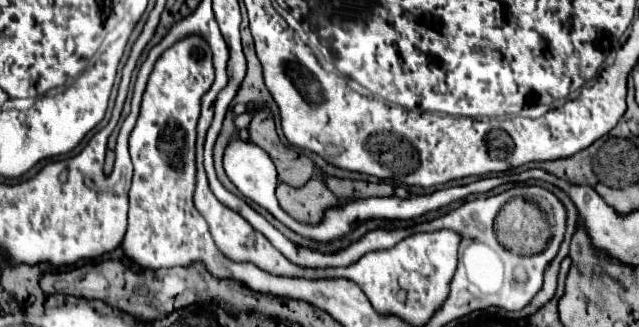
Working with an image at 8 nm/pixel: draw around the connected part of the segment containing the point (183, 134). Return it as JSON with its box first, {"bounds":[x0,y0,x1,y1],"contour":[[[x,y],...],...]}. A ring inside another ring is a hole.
{"bounds":[121,35,251,287],"contour":[[[201,35],[179,39],[155,63],[143,93],[141,115],[129,137],[135,171],[129,191],[129,227],[121,247],[131,261],[145,269],[185,267],[191,261],[203,261],[211,275],[237,279],[251,287],[251,275],[235,271],[233,261],[215,255],[211,241],[197,241],[197,229],[195,223],[191,223],[191,215],[199,215],[193,205],[195,125],[199,119],[199,99],[207,93],[209,85],[213,85],[213,79],[213,53]],[[177,207],[187,209],[187,215],[179,215]]]}

